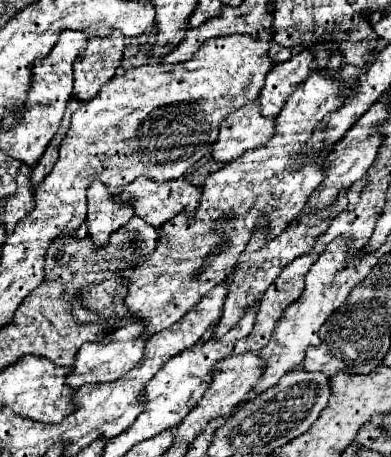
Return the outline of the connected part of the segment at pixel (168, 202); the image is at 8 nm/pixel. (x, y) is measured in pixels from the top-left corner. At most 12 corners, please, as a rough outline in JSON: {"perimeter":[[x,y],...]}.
{"perimeter":[[138,177],[122,203],[154,229],[178,213],[194,215],[200,189],[176,179]]}

